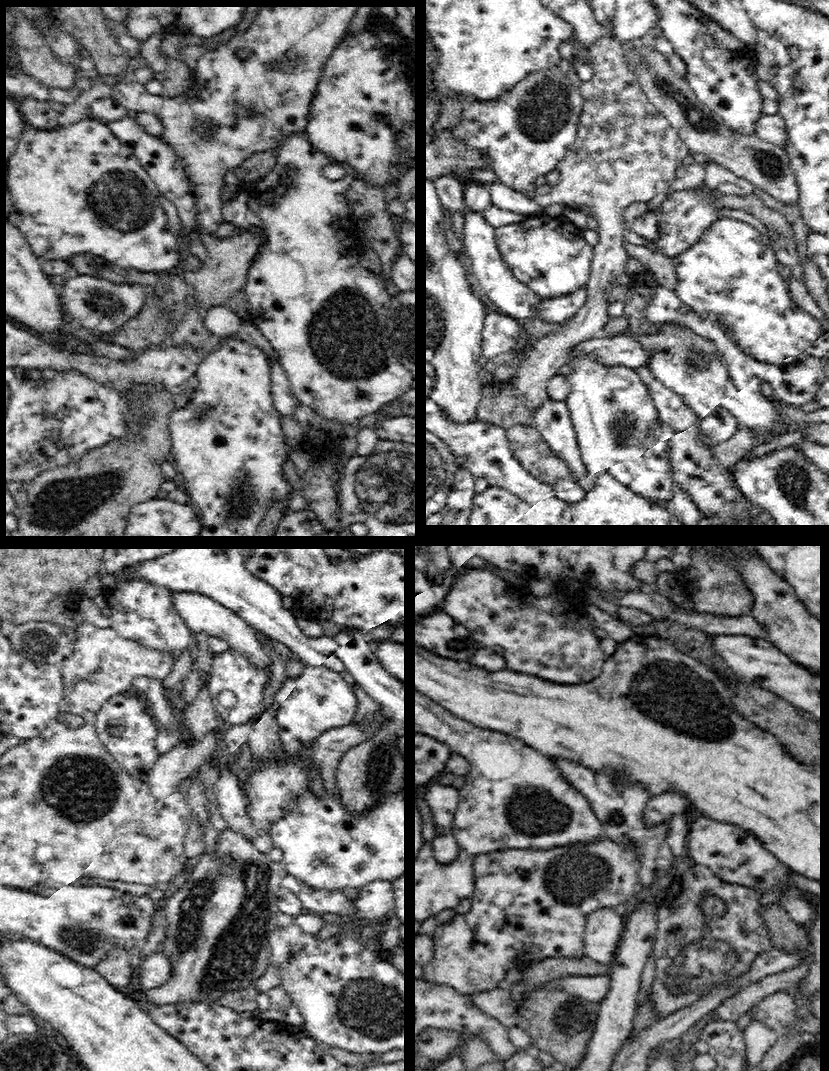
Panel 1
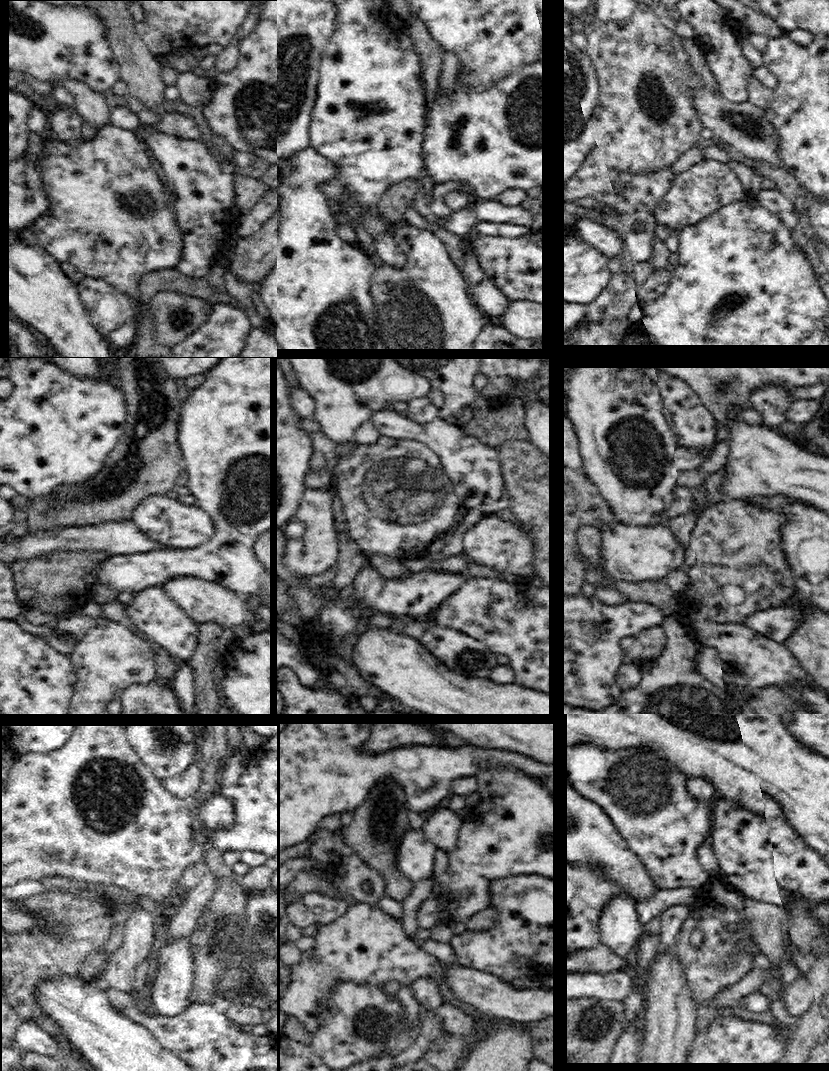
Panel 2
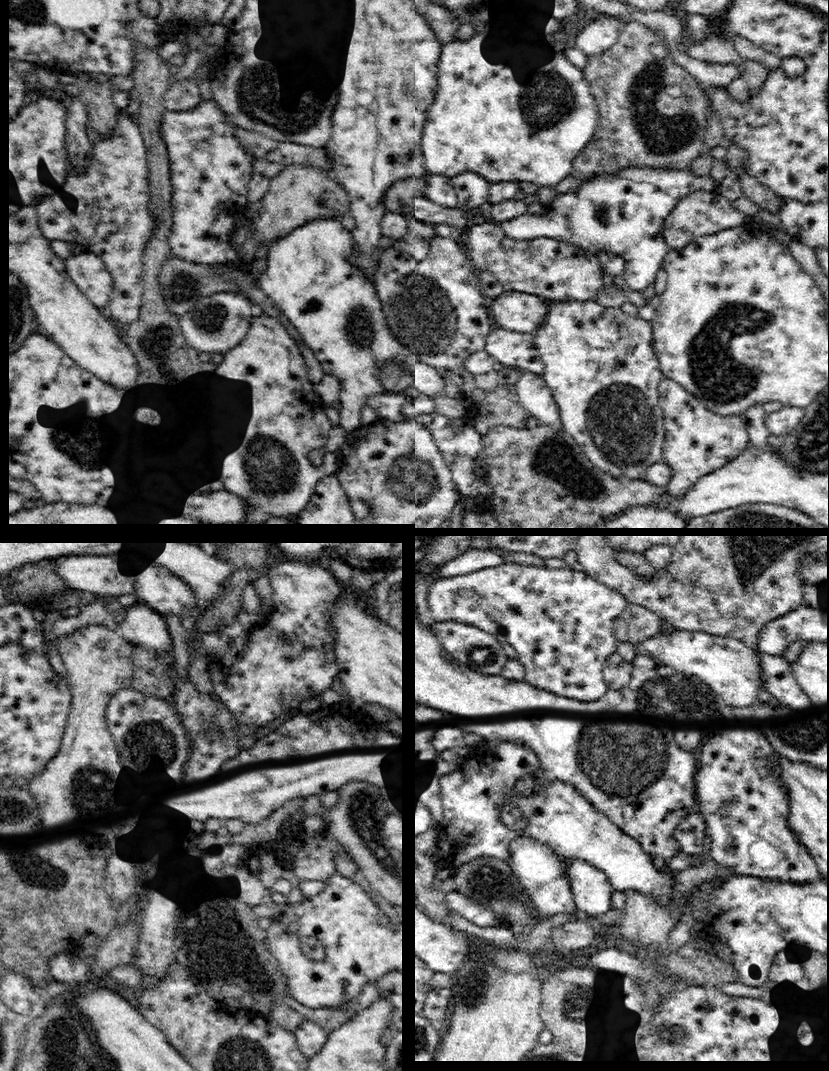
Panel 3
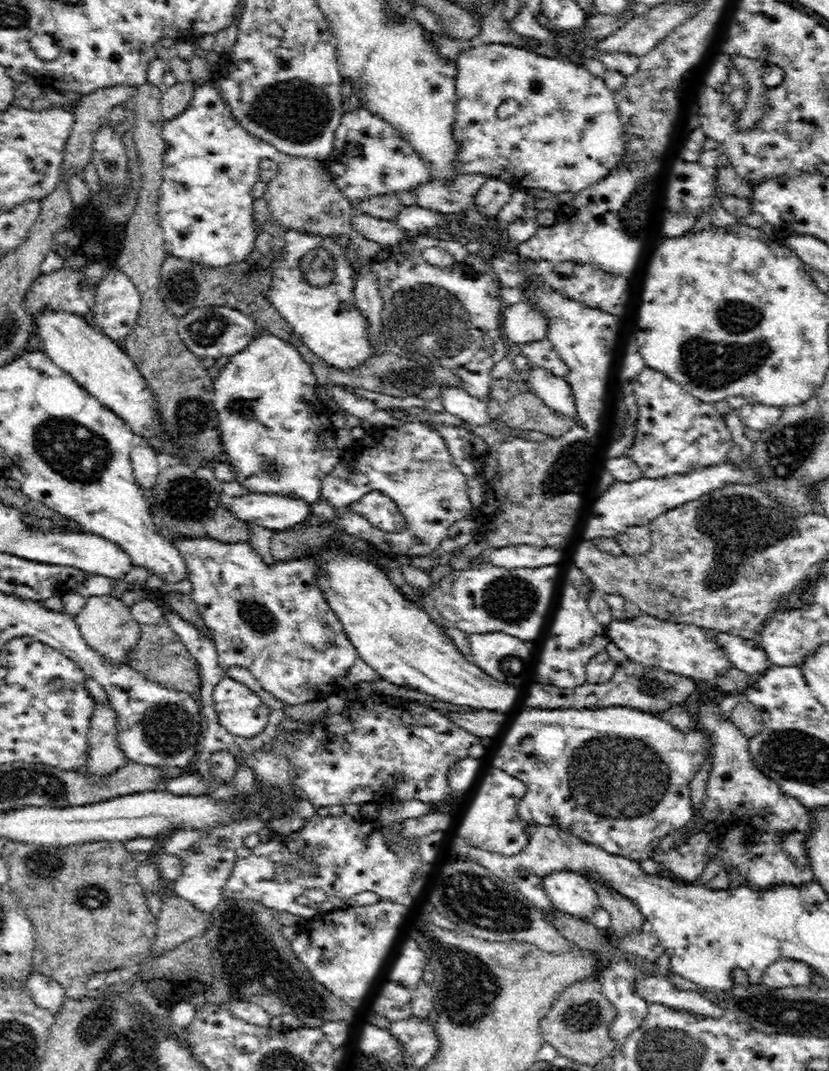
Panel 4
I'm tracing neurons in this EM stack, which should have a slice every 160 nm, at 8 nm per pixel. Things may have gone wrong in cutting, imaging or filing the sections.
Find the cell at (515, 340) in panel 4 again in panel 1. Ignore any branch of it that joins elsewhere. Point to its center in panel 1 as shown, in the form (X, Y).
(556, 310)

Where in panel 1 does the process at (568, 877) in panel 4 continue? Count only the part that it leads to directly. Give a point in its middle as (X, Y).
(605, 928)

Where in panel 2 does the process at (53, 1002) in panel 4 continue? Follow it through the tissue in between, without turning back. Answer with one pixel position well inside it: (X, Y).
(29, 1036)

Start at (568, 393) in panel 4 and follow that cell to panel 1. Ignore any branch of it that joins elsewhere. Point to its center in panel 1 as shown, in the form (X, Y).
(552, 419)

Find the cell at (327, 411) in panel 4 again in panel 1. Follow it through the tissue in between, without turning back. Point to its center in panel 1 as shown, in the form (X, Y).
(228, 441)

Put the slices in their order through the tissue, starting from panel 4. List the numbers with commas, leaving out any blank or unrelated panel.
4, 3, 2, 1

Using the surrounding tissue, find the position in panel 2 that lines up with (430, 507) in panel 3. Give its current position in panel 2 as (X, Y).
(430, 519)

